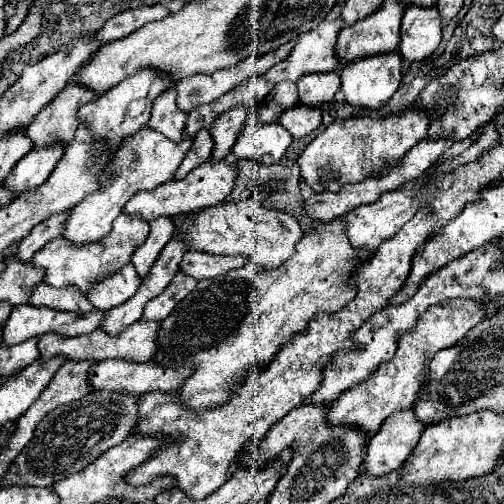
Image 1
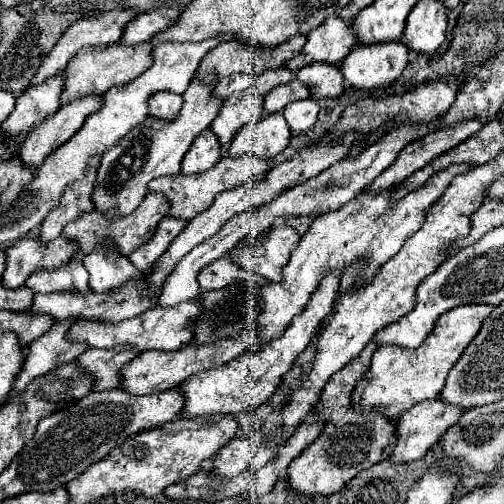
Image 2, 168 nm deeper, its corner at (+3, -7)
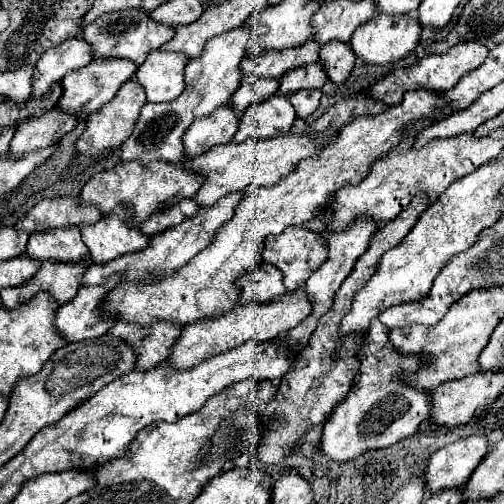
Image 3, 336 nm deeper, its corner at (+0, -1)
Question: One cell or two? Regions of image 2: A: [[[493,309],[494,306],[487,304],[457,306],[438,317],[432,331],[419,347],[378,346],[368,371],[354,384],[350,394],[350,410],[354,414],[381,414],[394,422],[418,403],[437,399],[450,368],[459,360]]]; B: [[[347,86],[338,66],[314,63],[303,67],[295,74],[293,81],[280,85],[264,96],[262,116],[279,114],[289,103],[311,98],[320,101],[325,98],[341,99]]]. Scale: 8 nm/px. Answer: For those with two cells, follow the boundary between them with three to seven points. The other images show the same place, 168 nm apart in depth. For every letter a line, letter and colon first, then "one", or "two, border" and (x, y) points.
A: one
B: two, border (295, 77), (308, 89), (310, 97)

